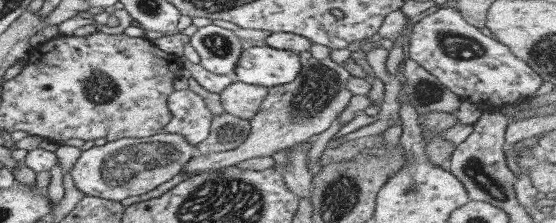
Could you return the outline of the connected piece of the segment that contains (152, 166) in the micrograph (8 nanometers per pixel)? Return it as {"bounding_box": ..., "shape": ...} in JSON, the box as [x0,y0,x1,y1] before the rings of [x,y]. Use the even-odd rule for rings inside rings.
{"bounding_box":[70,133,197,202],"shape":[[[157,133],[145,139],[121,139],[108,141],[102,146],[94,145],[92,148],[82,151],[79,159],[71,168],[70,172],[74,186],[88,196],[96,196],[102,199],[115,200],[120,202],[130,196],[140,196],[146,194],[160,184],[168,182],[176,174],[183,170],[183,166],[197,153],[196,146],[186,141],[182,134]]]}

